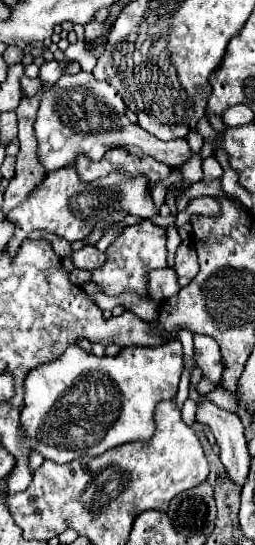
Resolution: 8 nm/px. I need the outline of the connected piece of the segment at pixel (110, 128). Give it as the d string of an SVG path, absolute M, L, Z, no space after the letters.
M77 73L77 75L63 75L55 87L51 87L43 99L41 99L41 107L37 113L37 121L35 121L35 133L37 133L37 141L39 141L39 161L43 163L43 167L47 171L53 169L61 169L69 163L73 163L77 159L79 153L85 153L91 159L101 159L105 155L107 149L111 147L123 147L127 151L131 151L133 155L151 155L157 161L163 161L171 167L185 163L191 157L191 149L187 139L171 139L171 141L159 141L157 137L153 137L151 133L143 131L139 125L131 123L125 117L125 103L121 99L121 95L105 81L97 81L93 77L93 73Z

